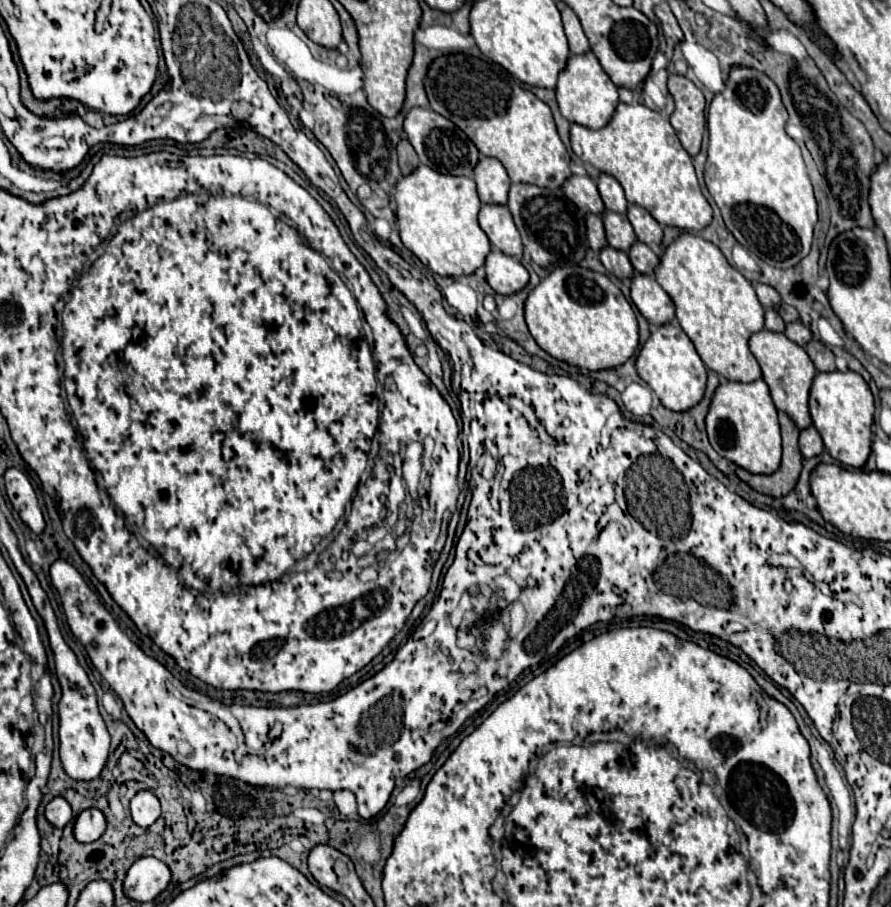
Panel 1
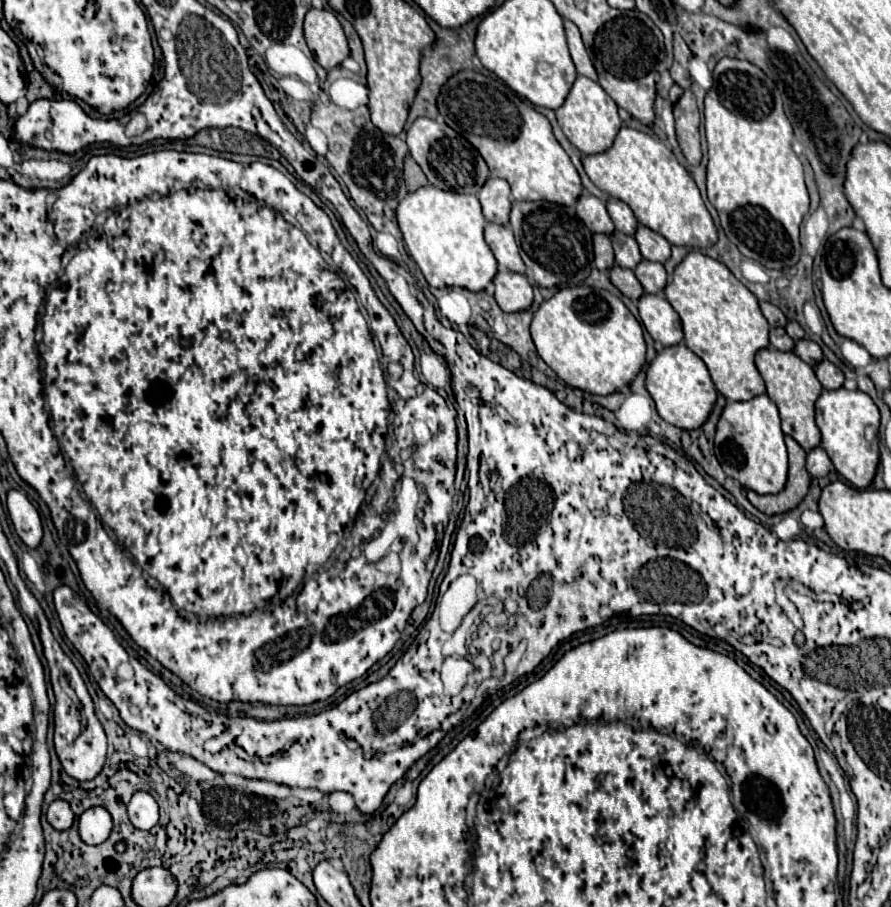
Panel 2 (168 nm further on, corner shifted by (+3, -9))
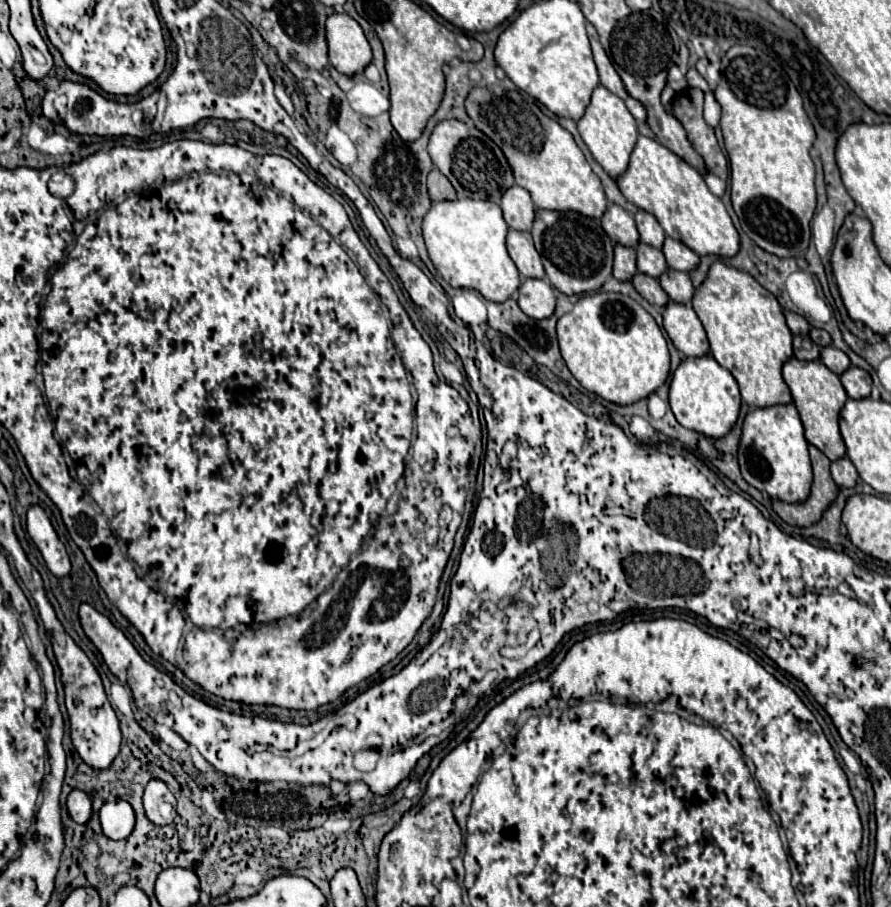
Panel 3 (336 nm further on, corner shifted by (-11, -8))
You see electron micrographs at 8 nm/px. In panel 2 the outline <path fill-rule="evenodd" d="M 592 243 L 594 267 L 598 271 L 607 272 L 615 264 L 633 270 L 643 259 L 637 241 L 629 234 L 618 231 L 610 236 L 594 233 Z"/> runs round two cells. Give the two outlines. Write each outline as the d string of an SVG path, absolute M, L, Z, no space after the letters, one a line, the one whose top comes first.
M613 231L610 234L610 239L616 264L622 266L622 268L633 270L641 262L641 259L643 259L634 236Z
M594 233L592 243L595 270L607 272L616 264L610 236Z

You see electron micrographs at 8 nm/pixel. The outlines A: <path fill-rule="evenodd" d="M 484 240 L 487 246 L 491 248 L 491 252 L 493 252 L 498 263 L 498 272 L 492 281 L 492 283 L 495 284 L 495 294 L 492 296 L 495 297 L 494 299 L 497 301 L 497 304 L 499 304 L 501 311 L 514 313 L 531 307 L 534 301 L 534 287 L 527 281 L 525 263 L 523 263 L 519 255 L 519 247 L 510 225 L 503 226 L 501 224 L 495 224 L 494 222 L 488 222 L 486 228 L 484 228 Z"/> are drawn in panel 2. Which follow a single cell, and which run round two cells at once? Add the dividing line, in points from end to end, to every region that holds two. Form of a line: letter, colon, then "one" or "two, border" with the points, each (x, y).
A: two, border (498, 269), (509, 269), (525, 275)

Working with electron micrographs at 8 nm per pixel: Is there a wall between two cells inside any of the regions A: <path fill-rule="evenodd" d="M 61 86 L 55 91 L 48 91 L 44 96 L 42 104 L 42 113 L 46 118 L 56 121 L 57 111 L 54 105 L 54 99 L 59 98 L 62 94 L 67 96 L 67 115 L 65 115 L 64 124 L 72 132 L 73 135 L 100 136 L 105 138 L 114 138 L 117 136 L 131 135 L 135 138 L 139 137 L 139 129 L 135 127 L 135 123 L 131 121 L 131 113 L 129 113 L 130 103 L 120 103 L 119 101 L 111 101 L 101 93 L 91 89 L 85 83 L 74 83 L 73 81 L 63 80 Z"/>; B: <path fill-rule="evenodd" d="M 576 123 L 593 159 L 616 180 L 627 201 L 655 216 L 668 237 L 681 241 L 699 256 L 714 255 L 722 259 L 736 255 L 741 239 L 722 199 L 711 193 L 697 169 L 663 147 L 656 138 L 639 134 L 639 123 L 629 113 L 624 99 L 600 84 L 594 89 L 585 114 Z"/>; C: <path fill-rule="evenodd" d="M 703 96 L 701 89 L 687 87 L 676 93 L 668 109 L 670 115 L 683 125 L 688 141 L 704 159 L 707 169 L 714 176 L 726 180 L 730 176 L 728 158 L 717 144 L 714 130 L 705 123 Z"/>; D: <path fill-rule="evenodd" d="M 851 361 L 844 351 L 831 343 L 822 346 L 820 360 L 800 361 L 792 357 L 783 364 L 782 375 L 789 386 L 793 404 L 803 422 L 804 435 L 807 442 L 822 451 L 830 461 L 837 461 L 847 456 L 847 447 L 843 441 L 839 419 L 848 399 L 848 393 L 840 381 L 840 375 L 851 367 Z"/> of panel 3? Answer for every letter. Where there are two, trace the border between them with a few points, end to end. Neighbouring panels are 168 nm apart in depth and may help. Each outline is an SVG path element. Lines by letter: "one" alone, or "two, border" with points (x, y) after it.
A: one
B: two, border (640, 135), (630, 153), (628, 166), (615, 179)
C: one
D: two, border (820, 359), (830, 370), (839, 375)

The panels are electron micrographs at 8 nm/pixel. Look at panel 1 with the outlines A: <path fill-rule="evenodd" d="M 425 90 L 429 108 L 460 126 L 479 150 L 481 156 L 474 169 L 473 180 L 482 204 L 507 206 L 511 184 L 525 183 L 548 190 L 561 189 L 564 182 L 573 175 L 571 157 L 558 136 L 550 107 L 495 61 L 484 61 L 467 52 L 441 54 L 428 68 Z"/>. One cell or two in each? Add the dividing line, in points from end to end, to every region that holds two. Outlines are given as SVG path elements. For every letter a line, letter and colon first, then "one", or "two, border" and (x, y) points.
A: two, border (481, 156), (495, 158), (504, 167), (511, 183)

